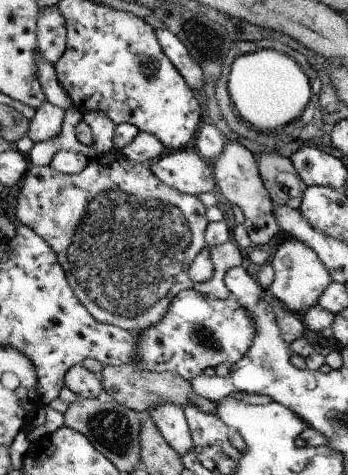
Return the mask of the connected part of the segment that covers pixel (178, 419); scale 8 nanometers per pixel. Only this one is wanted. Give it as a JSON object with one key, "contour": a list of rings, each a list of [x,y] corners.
{"contour":[[[162,404],[147,411],[168,445],[182,457],[193,451],[193,441],[185,413],[176,404]]]}

